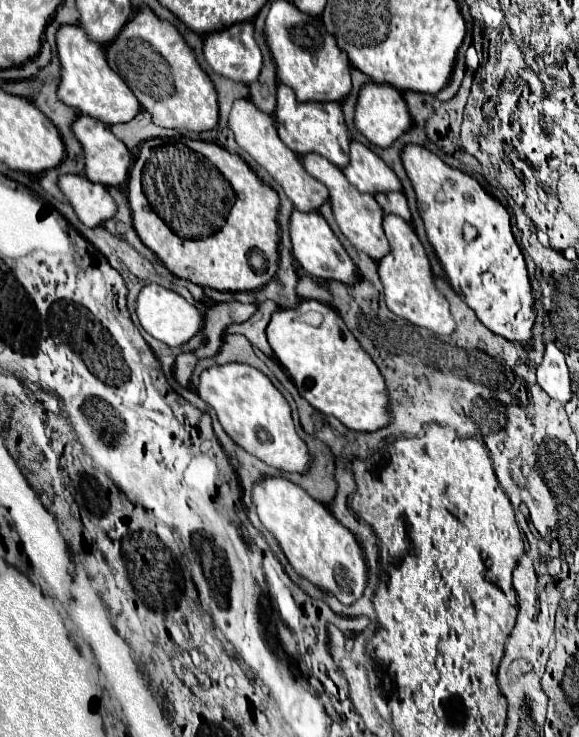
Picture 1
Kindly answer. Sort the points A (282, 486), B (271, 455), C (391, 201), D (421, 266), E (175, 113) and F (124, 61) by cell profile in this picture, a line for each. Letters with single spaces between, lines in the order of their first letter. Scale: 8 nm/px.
A
B
C
D
E F

